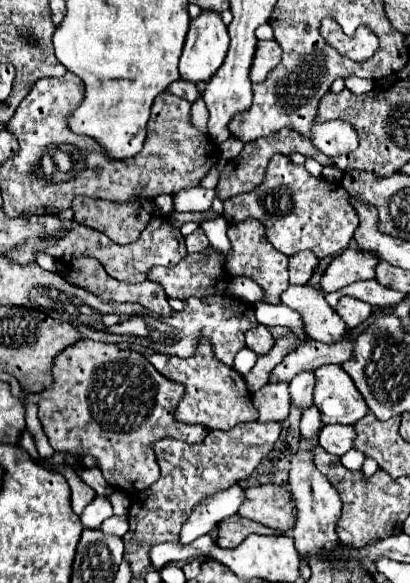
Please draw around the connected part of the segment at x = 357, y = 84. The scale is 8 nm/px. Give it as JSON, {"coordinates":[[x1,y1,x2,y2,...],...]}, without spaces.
{"coordinates":[[351,75,351,77,345,79,345,87,347,87,349,91,353,91,353,93,363,93,363,91,373,89,373,81,371,81,371,79,361,79,361,77]]}

